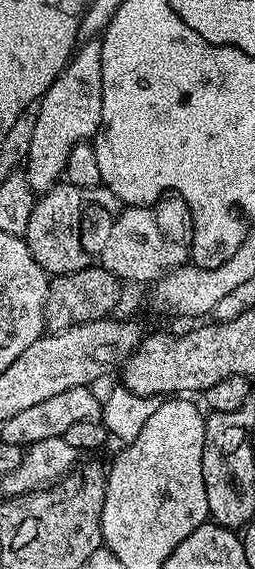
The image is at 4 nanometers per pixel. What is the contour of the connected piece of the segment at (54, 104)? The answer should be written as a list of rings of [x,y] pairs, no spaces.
[[[100,38],[79,43],[78,49],[64,65],[64,70],[50,84],[34,110],[34,133],[26,159],[26,177],[37,195],[47,192],[64,178],[66,162],[75,146],[91,139],[102,120],[102,44]]]

